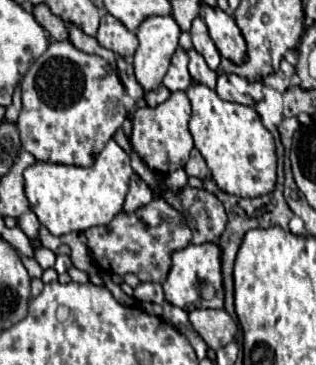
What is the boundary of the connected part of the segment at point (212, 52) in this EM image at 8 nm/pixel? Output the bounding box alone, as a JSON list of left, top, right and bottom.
[190,17,222,71]

